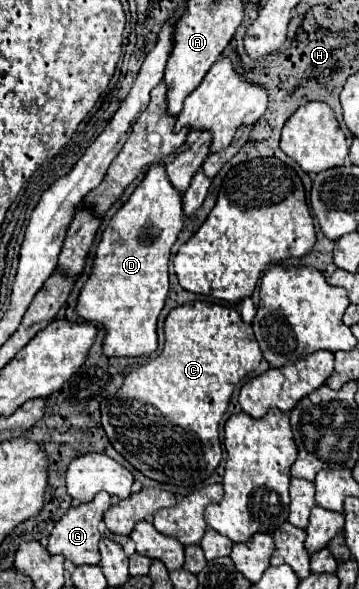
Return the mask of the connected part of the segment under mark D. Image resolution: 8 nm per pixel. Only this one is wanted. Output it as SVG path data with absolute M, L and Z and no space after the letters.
M154 165L132 197L118 209L96 249L92 275L84 283L76 313L106 327L104 353L142 357L158 347L156 323L168 297L168 257L184 223L182 193L172 187L166 167Z

